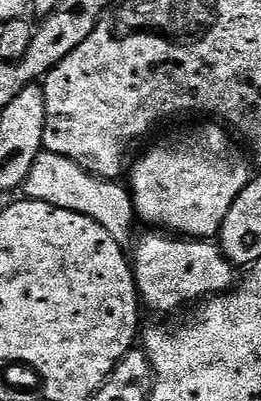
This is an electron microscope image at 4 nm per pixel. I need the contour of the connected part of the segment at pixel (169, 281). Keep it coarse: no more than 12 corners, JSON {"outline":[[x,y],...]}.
{"outline":[[140,235],[137,293],[161,314],[234,289],[216,241]]}

